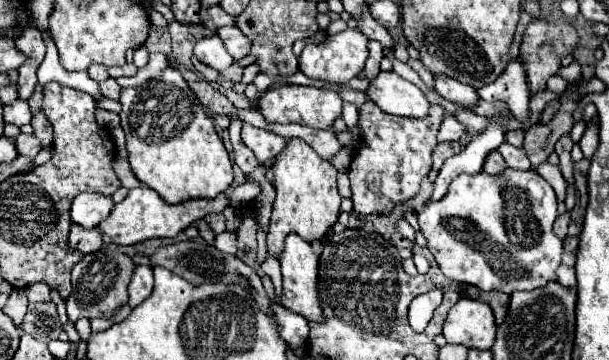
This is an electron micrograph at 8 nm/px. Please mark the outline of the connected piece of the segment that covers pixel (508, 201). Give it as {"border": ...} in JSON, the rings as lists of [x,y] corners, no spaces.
{"border":[[[508,169],[498,177],[484,171],[478,175],[462,173],[450,183],[444,199],[428,201],[416,215],[428,249],[448,279],[508,295],[556,279],[564,251],[562,241],[552,231],[558,215],[556,193],[532,169]]]}

